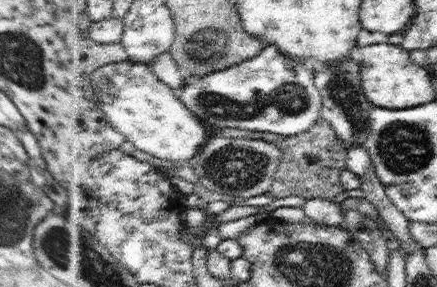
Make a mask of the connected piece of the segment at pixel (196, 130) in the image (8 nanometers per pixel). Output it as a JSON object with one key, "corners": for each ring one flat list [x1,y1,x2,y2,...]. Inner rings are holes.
{"corners":[[129,60,104,65,95,71,94,83,101,108,109,121,129,138,136,149,167,161,194,164,211,139,201,117,147,63]]}

